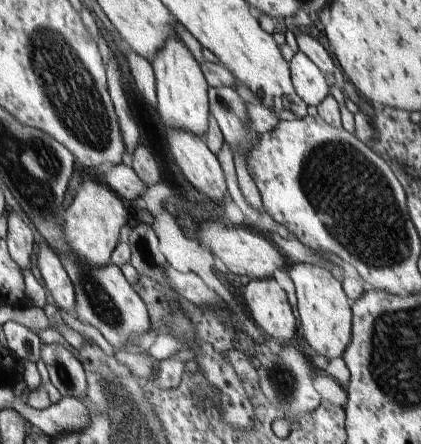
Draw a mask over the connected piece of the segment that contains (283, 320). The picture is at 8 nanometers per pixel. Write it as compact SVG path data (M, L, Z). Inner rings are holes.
M251 279L243 291L243 302L254 322L272 340L289 343L296 330L296 320L280 284L276 280Z

